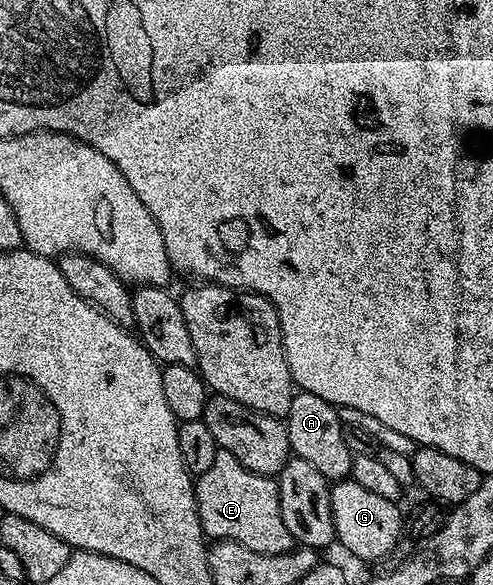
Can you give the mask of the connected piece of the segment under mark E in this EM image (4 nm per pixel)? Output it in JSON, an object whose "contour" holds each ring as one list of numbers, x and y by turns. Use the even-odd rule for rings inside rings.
{"contour":[[218,450,212,465,197,476,194,496,202,532,211,540,231,539,233,543,244,545,256,553,269,555,294,550,296,544,292,533,288,533,288,525,284,525,284,517,280,517,277,482,269,475,257,475,244,469,244,465,240,465,232,453]]}

